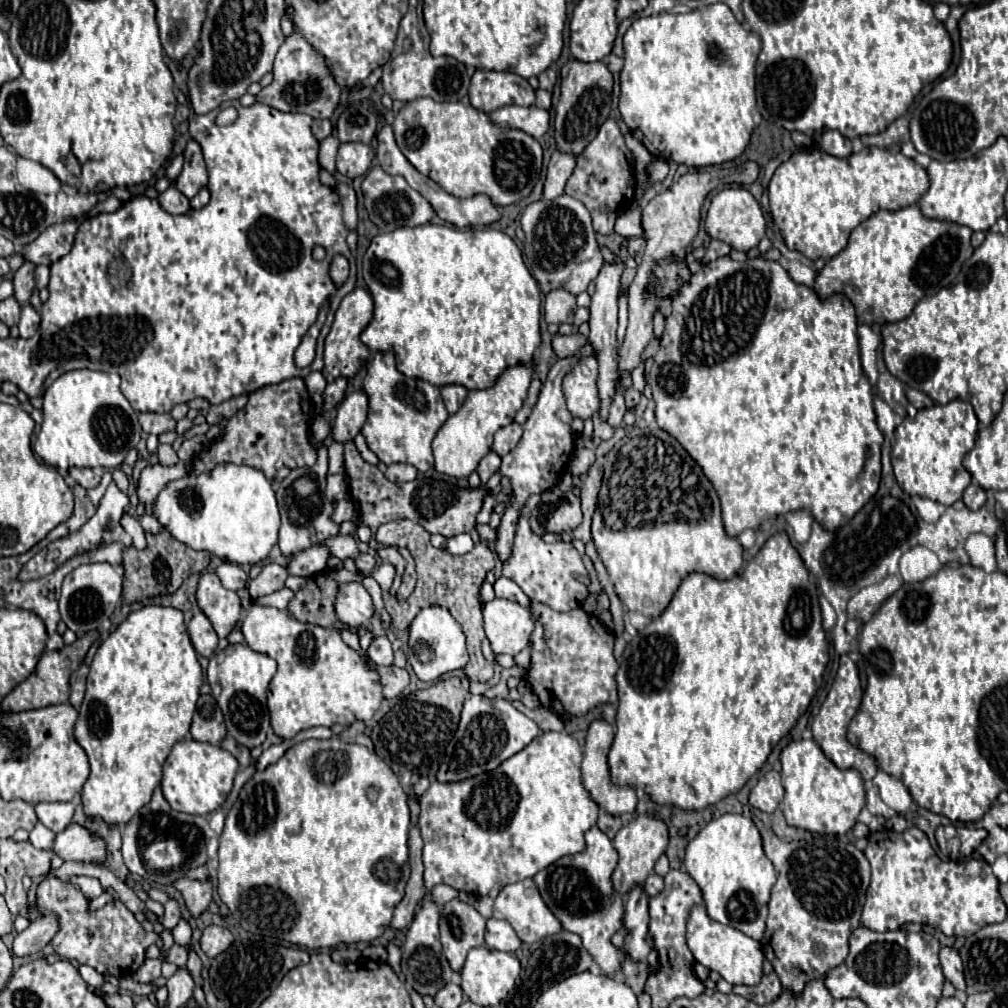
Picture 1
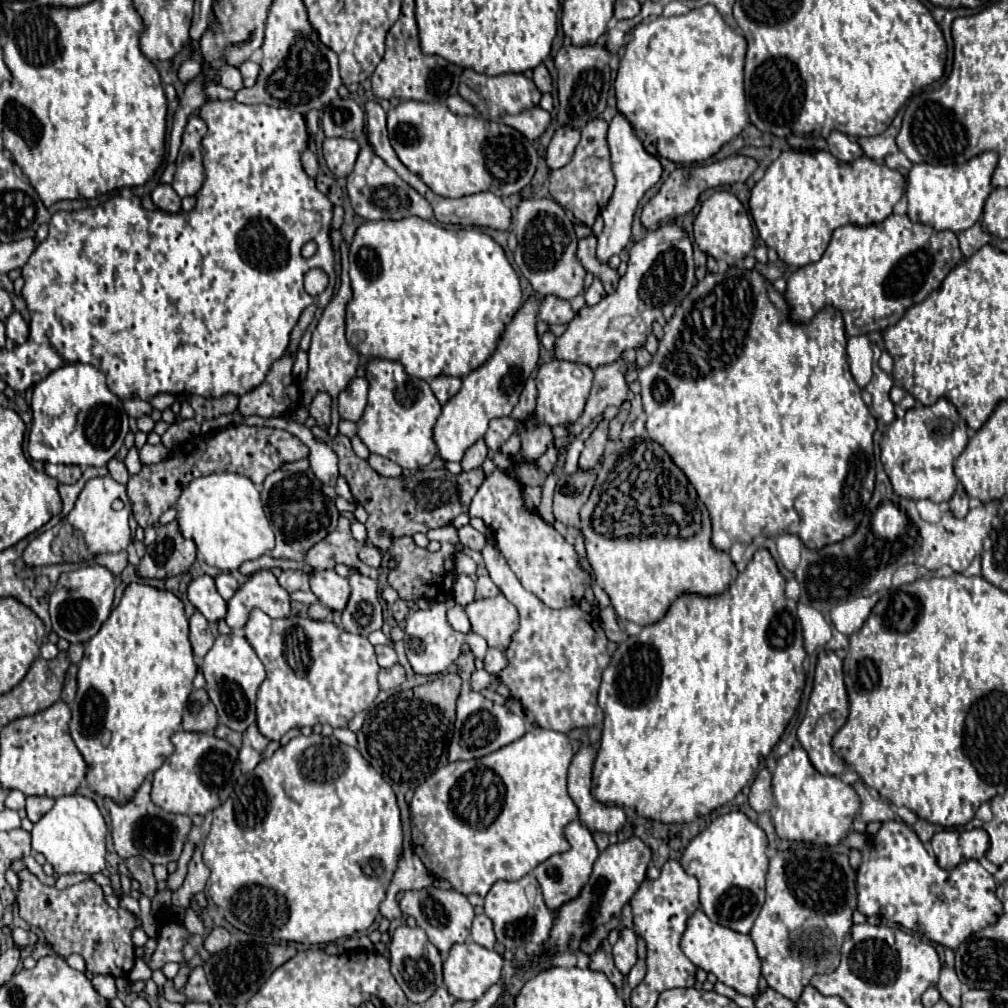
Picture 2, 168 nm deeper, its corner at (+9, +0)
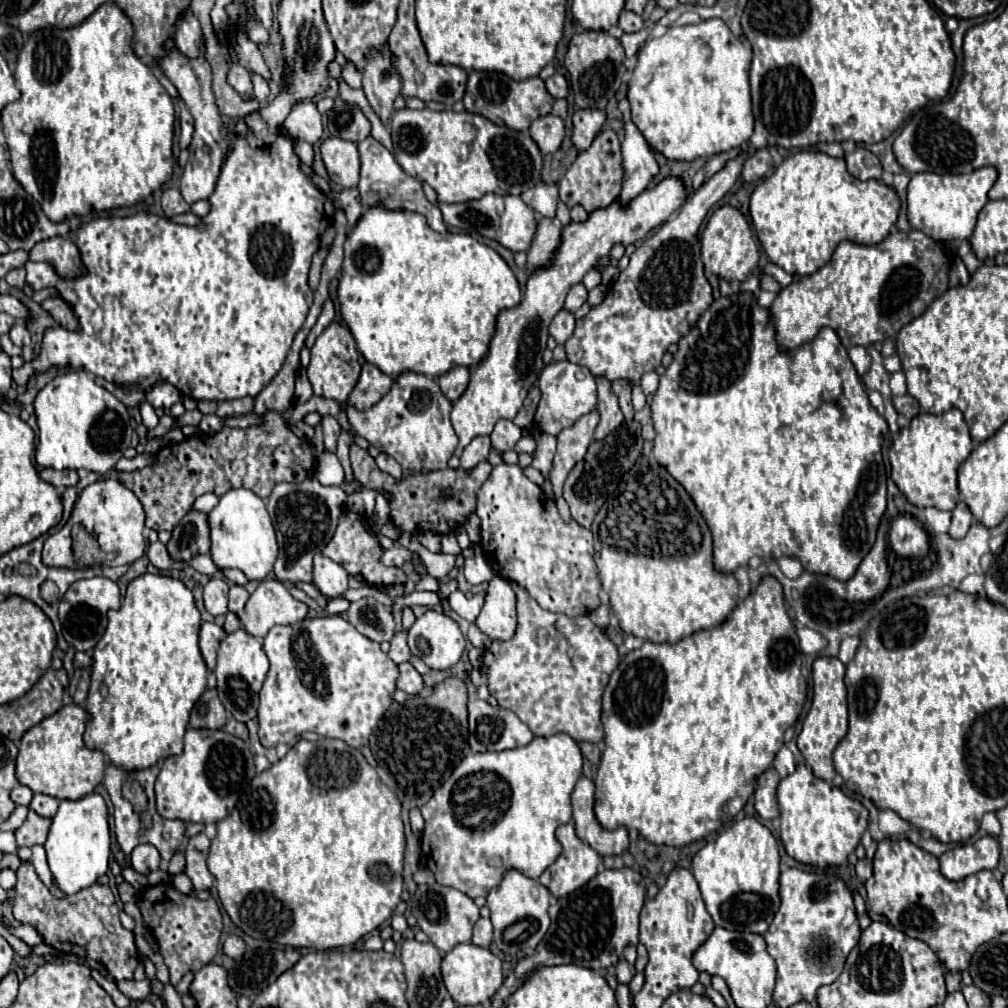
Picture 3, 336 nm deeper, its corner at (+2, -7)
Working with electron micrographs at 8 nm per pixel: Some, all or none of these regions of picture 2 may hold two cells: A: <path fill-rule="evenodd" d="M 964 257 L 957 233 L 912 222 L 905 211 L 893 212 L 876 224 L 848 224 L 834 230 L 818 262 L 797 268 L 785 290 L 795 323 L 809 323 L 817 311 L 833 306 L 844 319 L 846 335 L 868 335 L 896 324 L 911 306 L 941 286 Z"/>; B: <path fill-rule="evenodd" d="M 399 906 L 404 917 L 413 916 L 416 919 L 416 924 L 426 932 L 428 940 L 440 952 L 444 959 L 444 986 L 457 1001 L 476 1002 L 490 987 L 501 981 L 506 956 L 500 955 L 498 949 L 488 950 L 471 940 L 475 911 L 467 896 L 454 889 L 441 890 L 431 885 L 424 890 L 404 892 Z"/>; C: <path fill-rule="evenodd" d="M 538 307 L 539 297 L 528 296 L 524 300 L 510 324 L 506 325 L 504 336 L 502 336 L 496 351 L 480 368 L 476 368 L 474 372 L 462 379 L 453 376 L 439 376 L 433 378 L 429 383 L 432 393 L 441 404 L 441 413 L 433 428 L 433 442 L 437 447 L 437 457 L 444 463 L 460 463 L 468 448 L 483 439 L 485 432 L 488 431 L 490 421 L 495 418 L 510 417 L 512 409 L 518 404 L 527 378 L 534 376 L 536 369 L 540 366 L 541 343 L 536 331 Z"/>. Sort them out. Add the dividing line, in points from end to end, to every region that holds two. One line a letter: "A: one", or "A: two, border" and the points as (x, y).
A: one
B: two, border (469, 938), (461, 943), (456, 943), (449, 950), (444, 960)
C: two, border (461, 379), (457, 392), (441, 405)

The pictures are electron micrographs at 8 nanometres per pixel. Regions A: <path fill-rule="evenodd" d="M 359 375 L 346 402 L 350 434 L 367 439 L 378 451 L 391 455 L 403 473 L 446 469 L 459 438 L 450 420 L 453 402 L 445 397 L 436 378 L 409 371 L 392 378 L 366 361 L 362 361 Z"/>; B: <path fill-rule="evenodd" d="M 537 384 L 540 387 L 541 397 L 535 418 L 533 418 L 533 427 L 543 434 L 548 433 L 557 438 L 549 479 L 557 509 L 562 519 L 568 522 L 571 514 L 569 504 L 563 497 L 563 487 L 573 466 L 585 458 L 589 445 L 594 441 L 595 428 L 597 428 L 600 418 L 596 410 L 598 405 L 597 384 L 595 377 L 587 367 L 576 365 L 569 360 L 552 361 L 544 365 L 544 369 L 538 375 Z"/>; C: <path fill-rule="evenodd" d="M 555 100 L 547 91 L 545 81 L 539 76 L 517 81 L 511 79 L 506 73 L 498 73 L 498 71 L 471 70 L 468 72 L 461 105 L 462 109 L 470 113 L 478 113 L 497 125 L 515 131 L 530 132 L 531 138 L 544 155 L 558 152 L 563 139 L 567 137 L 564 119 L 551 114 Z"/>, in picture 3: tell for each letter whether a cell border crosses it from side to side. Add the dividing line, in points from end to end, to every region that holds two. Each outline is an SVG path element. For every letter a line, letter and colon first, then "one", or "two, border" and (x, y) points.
A: two, border (394, 378), (389, 390), (368, 408), (361, 410), (351, 405), (348, 406)
B: two, border (595, 410), (583, 414), (574, 423), (563, 428), (555, 435)
C: two, border (550, 114), (538, 117), (529, 126), (528, 131)

